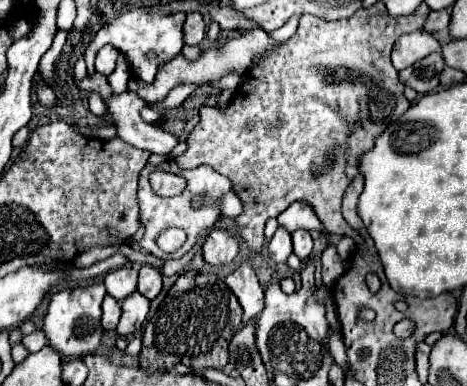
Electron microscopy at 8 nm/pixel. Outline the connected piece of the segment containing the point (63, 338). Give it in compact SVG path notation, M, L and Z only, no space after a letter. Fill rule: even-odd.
M93 283L85 287L67 287L57 291L51 301L45 315L43 331L49 339L49 347L53 347L57 353L67 357L83 357L87 353L93 353L99 347L103 327L99 323L101 319L101 301L105 297L103 283Z

